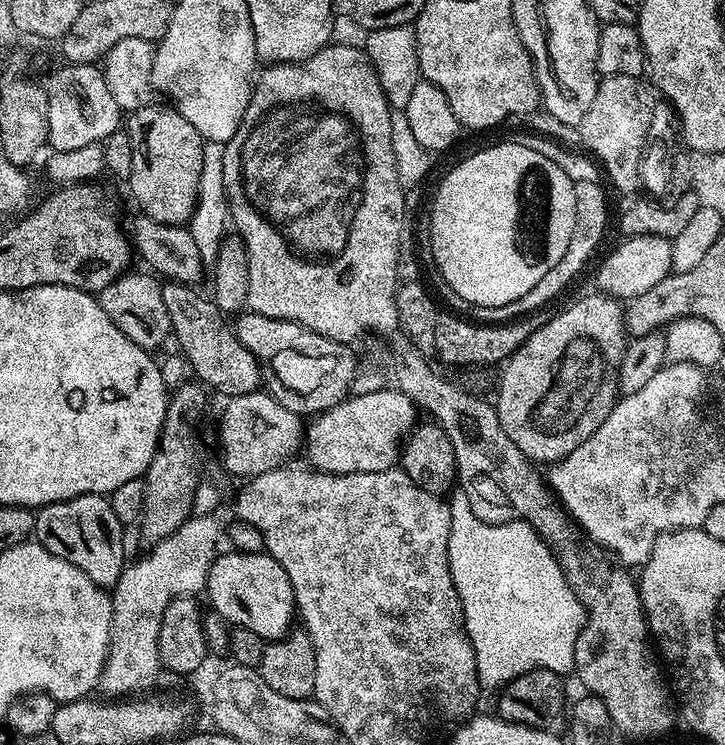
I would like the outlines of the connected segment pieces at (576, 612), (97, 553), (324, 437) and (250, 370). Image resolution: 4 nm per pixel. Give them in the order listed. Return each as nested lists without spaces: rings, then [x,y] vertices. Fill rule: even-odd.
[[[453,491],[447,505],[450,510],[450,574],[462,602],[464,629],[474,650],[481,689],[503,689],[516,676],[535,668],[545,668],[563,678],[567,677],[576,666],[574,646],[586,623],[586,613],[570,582],[566,582],[552,549],[541,540],[527,520],[506,520],[499,524],[482,522],[474,510],[470,510],[470,502],[464,492]]]
[[[103,495],[75,496],[62,502],[48,504],[36,512],[35,543],[42,545],[50,554],[78,566],[90,582],[110,590],[124,573],[124,532],[125,525],[114,518],[111,499]]]
[[[395,387],[376,390],[349,395],[347,400],[327,408],[307,425],[302,448],[305,453],[308,451],[307,463],[315,471],[358,474],[397,467],[401,447],[418,423],[418,408]]]
[[[165,281],[161,288],[172,332],[179,339],[183,359],[188,360],[196,373],[195,379],[228,400],[257,391],[262,384],[262,366],[250,354],[250,350],[242,346],[235,331],[225,325],[227,317],[215,301],[208,296],[204,298],[189,284]]]

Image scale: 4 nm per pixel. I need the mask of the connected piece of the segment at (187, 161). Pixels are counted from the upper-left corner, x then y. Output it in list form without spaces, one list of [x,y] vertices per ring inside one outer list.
[[[159,102],[147,104],[131,113],[126,120],[130,142],[134,142],[134,170],[130,170],[127,187],[132,187],[132,196],[141,213],[159,224],[187,225],[195,212],[199,198],[199,179],[202,177],[203,148],[206,143],[201,129],[190,126],[175,107],[163,108]]]

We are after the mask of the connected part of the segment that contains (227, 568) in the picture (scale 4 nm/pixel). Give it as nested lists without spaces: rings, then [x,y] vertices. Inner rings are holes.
[[[267,551],[224,552],[213,560],[208,575],[206,596],[212,599],[211,611],[222,614],[229,625],[249,628],[266,642],[280,640],[293,627],[297,615],[294,590],[286,570]]]

